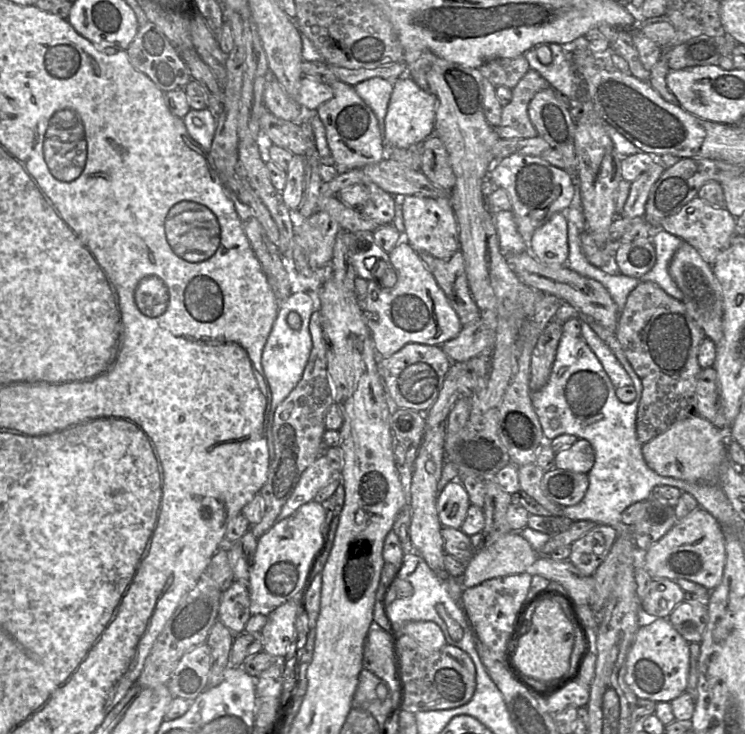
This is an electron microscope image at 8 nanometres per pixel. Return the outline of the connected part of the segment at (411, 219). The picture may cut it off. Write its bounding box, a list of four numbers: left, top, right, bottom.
[402,195,459,259]

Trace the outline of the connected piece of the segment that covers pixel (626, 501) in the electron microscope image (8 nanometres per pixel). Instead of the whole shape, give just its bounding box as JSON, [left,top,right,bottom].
[531,313,726,527]

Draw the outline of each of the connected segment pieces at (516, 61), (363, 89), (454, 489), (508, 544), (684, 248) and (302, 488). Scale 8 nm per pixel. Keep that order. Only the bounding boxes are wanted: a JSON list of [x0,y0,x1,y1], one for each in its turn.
[[478,55,530,90],[354,77,393,131],[436,479,470,529],[461,532,537,588],[669,241,723,345],[276,453,338,522]]

